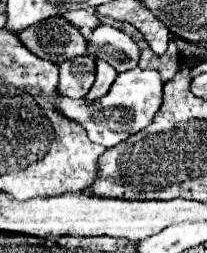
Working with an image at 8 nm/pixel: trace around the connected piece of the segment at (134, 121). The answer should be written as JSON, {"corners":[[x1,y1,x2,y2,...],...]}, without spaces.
{"corners":[[137,66,129,72,117,74,107,96,103,96,95,102,87,102,85,98,71,100,71,98,61,96,57,106,59,106,61,114,79,122,87,130,91,142,111,148,111,146,127,140,129,136,137,134,145,126,149,126,149,122,153,122,153,118,161,106,161,98,163,98,163,84,159,80,159,74,155,70,145,70,145,68]]}

